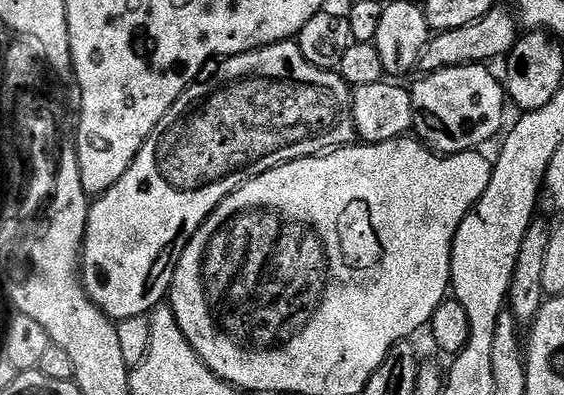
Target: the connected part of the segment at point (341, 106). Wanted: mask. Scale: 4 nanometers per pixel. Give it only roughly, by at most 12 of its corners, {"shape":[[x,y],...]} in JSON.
{"shape":[[281,40],[220,59],[94,197],[81,279],[164,303],[229,194],[356,143],[352,89]]}

